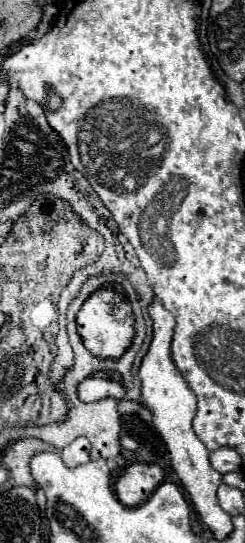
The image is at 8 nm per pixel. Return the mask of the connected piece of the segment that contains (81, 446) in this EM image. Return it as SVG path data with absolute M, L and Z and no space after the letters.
M76 438L70 446L66 446L60 454L62 454L62 460L66 466L70 468L76 468L76 466L82 466L90 460L90 442L86 438Z

